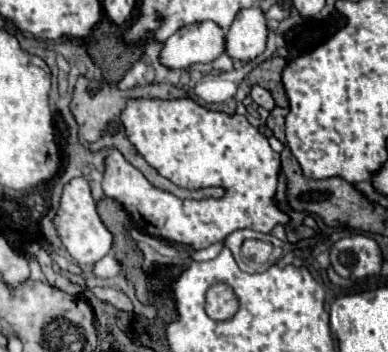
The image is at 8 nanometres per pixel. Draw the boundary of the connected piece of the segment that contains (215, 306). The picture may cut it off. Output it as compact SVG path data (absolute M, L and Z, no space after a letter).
M216 284L206 294L206 312L214 320L226 320L238 310L238 300L224 284Z

